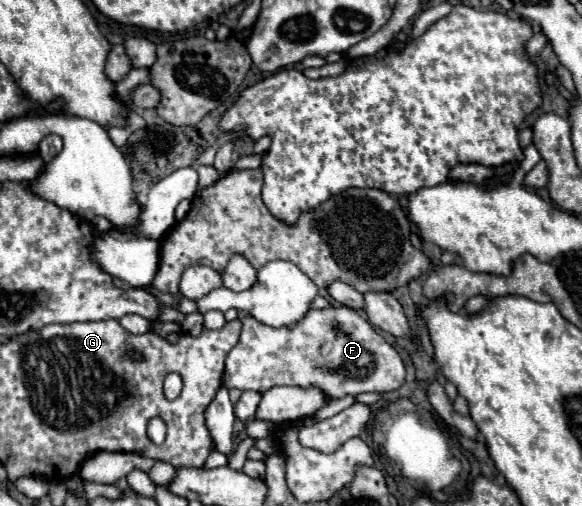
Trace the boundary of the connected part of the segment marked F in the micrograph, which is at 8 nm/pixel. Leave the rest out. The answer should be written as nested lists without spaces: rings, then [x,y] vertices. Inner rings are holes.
[[[326,308],[326,310],[310,310],[296,328],[268,328],[260,324],[256,318],[248,316],[242,320],[240,342],[232,348],[226,358],[224,370],[224,386],[238,390],[256,390],[264,393],[274,386],[318,386],[326,392],[328,398],[342,398],[346,394],[362,394],[362,392],[392,392],[404,384],[406,370],[400,354],[370,328],[368,320],[352,308]]]

